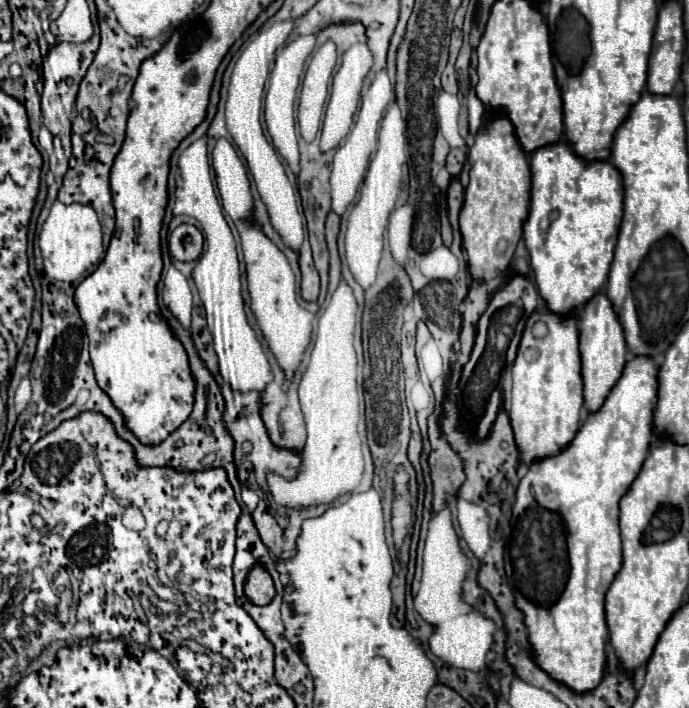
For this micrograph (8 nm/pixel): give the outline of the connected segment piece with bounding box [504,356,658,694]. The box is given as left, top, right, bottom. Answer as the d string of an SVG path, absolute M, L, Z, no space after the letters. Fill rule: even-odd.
M644 356L632 358L604 408L588 414L582 428L558 456L534 462L520 480L512 508L512 534L506 548L506 576L512 584L516 608L524 614L534 662L550 678L568 686L572 692L590 692L604 678L606 638L604 596L622 568L622 542L618 528L620 498L636 480L648 446L652 442L652 412L656 406L656 366Z

